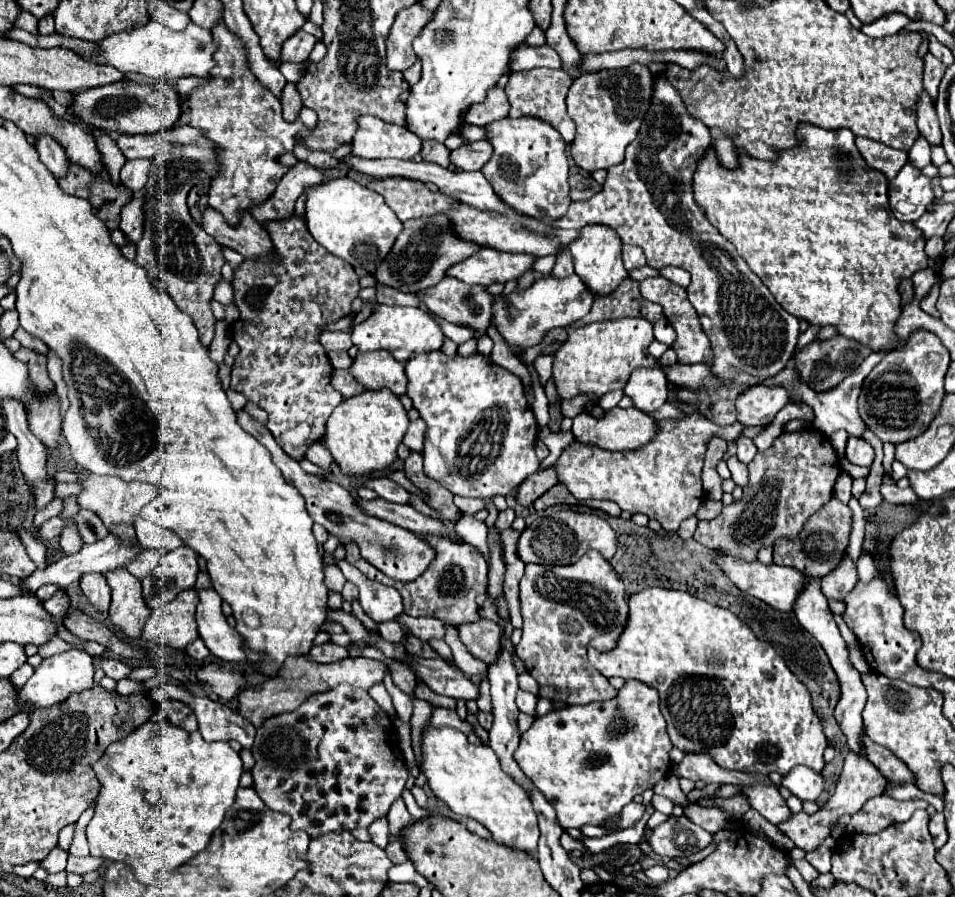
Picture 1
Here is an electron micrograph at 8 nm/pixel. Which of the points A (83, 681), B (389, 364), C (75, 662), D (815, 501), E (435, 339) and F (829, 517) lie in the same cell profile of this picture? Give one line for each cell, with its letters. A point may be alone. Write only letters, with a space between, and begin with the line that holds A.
A C
B
D
E
F

